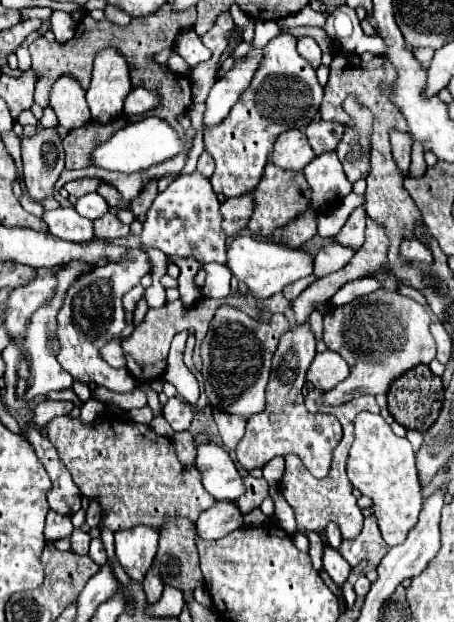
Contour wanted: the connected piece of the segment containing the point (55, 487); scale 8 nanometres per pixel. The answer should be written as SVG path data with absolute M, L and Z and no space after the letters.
M29 427L29 443L33 445L39 461L45 465L51 477L51 491L47 493L47 503L59 515L75 515L81 509L81 493L73 483L73 477L65 463L59 459L59 453L47 437L37 429Z

